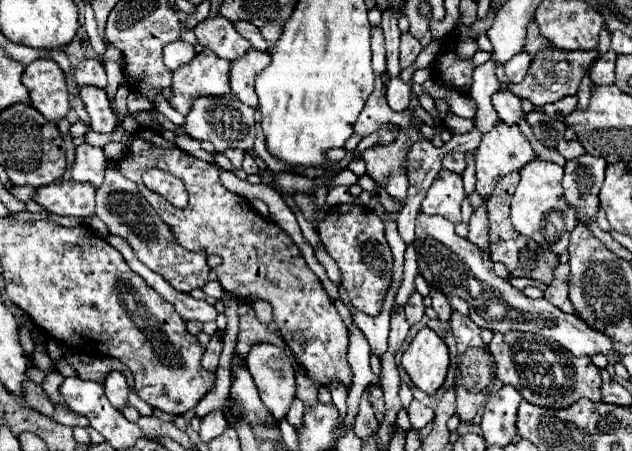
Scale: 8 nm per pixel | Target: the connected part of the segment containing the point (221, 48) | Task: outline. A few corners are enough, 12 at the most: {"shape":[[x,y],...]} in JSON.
{"shape":[[202,20],[196,38],[226,60],[240,60],[252,44],[230,20]]}

